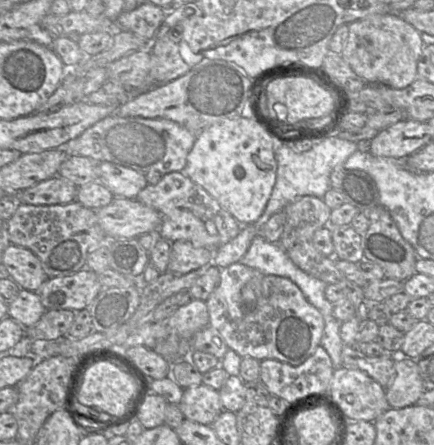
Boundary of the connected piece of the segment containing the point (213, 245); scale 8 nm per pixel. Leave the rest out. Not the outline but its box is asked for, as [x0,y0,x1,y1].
[135,171,241,250]

